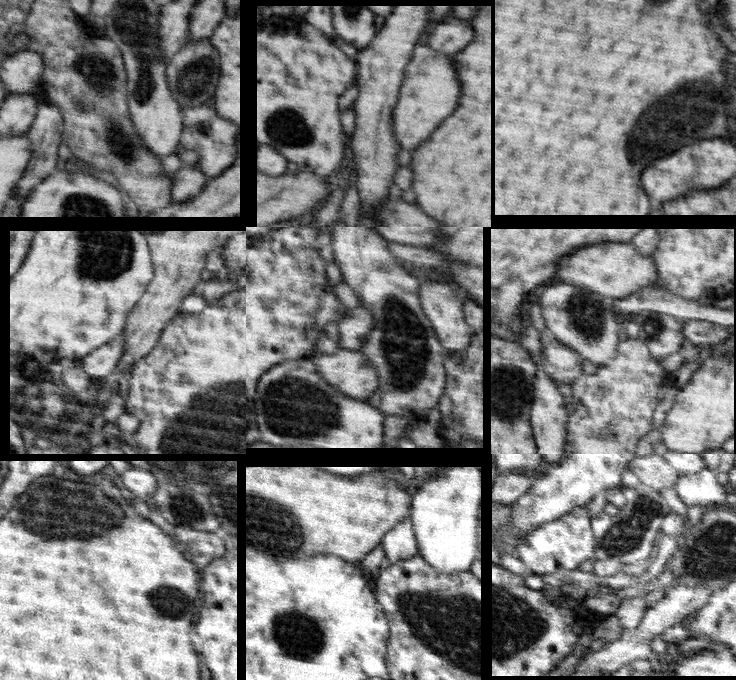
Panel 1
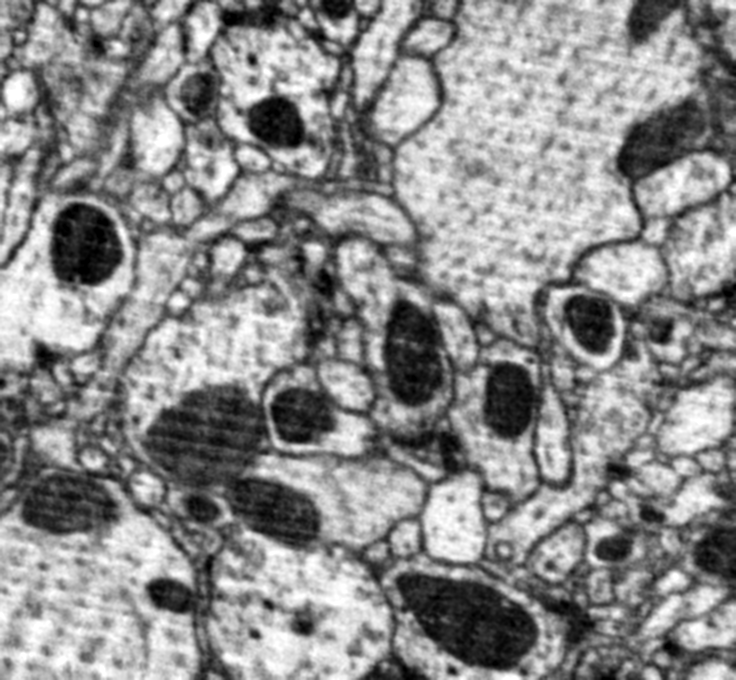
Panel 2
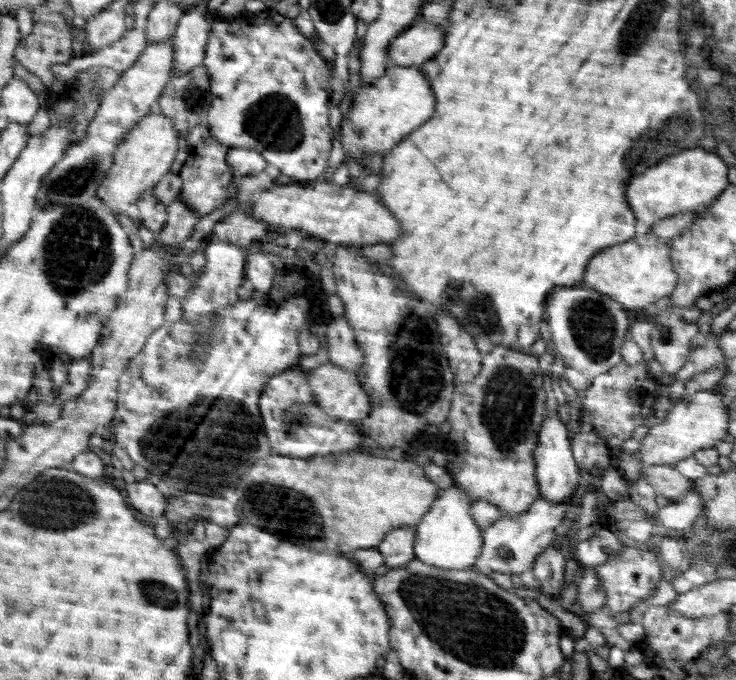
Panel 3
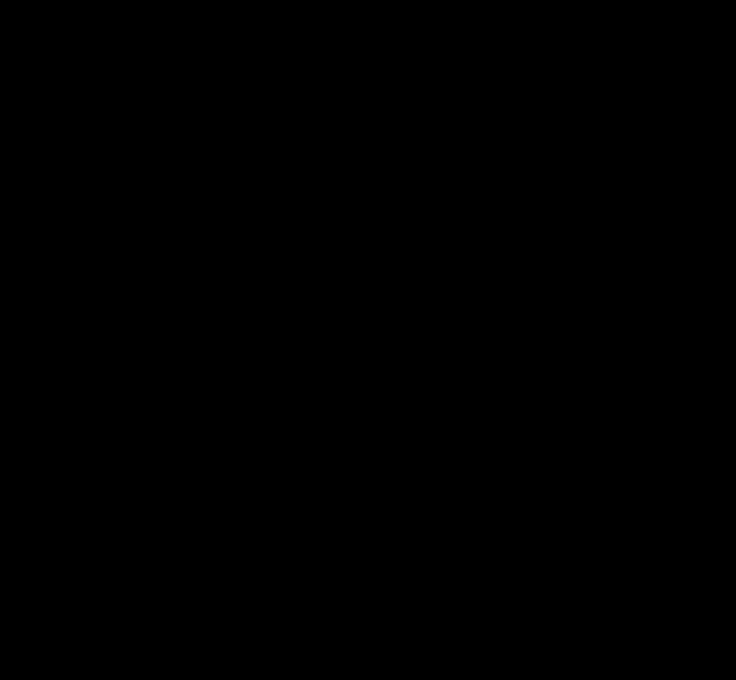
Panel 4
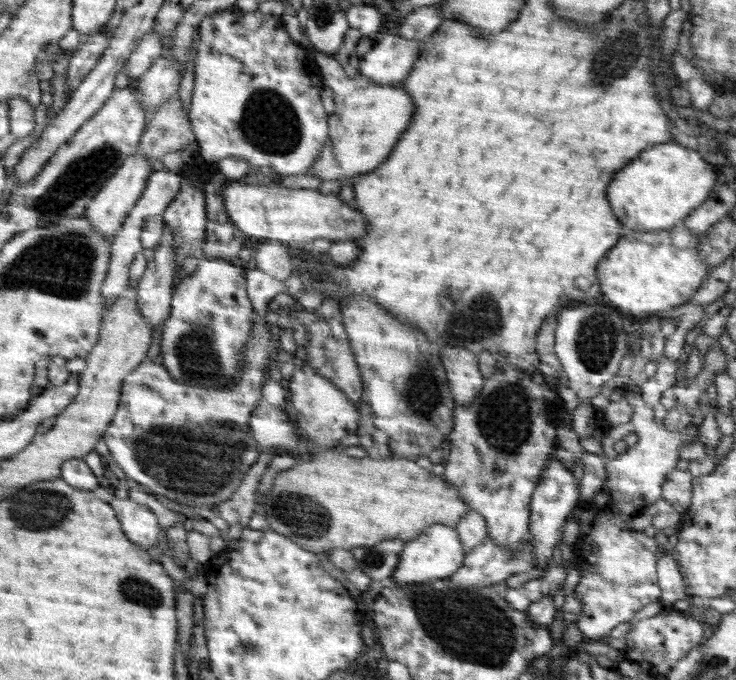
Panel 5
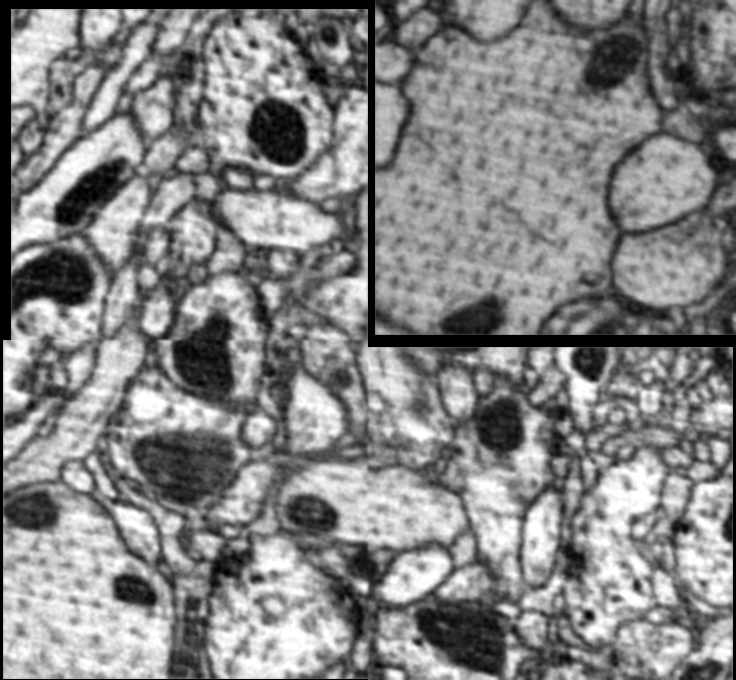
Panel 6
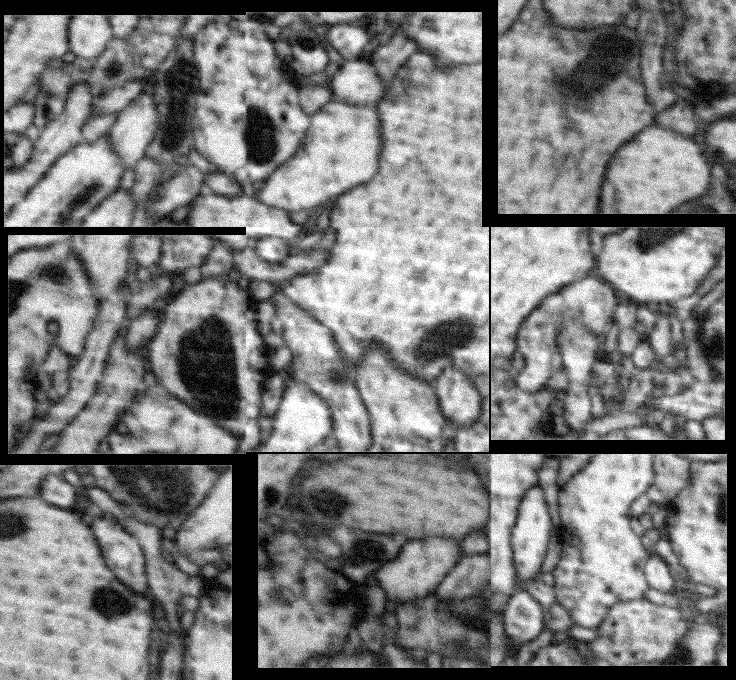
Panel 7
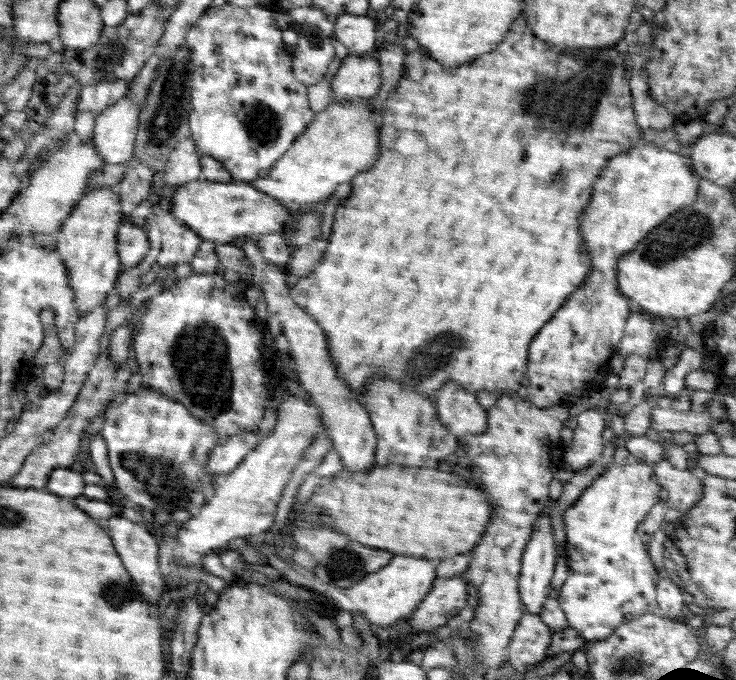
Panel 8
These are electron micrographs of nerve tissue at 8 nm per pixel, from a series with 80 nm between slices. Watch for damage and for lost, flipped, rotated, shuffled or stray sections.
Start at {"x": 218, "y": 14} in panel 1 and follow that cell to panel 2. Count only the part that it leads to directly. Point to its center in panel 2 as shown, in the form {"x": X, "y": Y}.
{"x": 203, "y": 22}

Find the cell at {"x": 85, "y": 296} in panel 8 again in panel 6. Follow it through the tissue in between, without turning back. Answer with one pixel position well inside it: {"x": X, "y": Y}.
{"x": 113, "y": 230}

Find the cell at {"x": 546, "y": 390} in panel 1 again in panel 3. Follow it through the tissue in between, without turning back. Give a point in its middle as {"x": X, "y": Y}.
{"x": 557, "y": 476}

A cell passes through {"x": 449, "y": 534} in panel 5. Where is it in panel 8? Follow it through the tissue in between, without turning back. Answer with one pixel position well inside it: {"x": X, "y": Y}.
{"x": 395, "y": 593}

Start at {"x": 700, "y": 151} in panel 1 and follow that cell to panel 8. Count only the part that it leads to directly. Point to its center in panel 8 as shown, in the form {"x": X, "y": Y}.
{"x": 636, "y": 192}

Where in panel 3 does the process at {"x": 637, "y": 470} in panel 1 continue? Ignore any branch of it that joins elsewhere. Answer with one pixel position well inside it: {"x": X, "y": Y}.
{"x": 668, "y": 483}

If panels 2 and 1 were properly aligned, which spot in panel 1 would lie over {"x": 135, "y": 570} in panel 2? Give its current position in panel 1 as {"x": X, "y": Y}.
{"x": 126, "y": 577}

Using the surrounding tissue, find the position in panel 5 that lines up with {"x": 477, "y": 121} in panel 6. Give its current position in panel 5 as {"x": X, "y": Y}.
{"x": 470, "y": 127}

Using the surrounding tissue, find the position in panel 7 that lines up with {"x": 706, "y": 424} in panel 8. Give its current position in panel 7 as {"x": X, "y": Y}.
{"x": 695, "y": 410}

